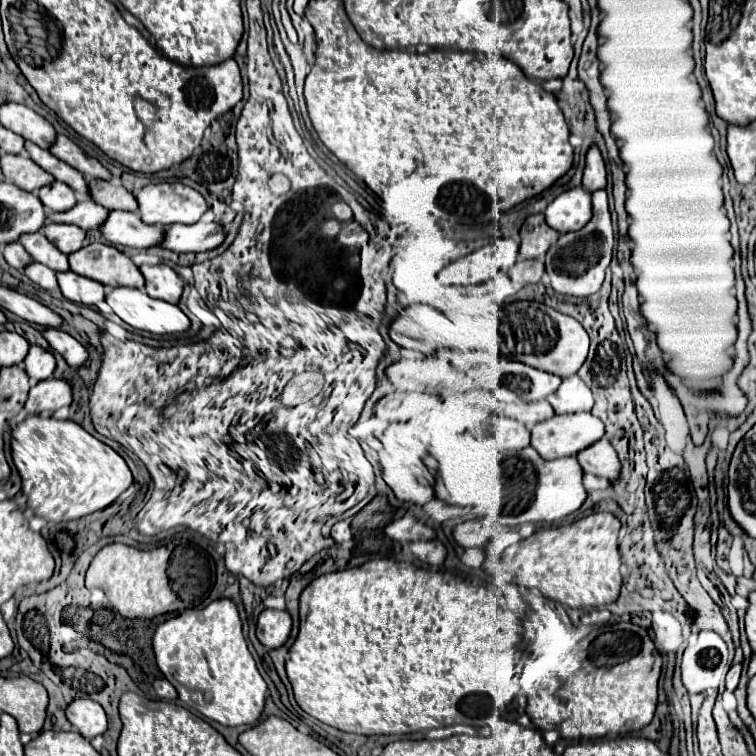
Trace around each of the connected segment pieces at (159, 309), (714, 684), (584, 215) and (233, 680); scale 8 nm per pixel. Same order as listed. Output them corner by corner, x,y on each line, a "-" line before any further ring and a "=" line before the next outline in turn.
114,287
108,289
106,303
128,325
154,335
184,333
190,327
190,319
178,305
148,297
140,289
=
714,631
698,633
698,637
694,637
690,641
690,645
686,647
686,651
684,651
684,657
682,657
682,683
688,689
688,693
702,693
706,689
718,689
718,685
724,681
724,677
726,677
726,690
732,692
738,687
740,673
742,673
742,665
732,667
732,655
728,653
728,647
722,641
722,637
716,635
=
582,187
564,191
546,207
544,215
546,215
546,223
552,225
552,229
556,229
558,233
578,231
592,217
590,193
584,191
=
218,599
204,609
182,612
182,615
164,621
162,625
158,625
152,645
154,645
156,663
160,671
176,687
180,699
186,705
192,705
204,717
218,721
220,725
226,725
226,727
254,725
260,719
262,709
266,705
268,685
258,673
256,661
248,651
248,645
242,633
242,619
232,599

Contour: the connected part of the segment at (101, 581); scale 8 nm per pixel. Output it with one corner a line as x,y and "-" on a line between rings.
110,543
102,547
92,565
86,571
86,587
102,587
112,607
130,619
154,619
164,613
174,613
180,609
178,595
170,589
168,579
168,561
172,555
170,545
162,545
152,551
128,547
122,543

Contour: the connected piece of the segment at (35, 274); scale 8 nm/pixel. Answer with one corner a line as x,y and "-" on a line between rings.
34,263
34,265
28,265
28,269
24,271
36,285
40,285
42,289
46,291
58,291
58,279
56,279
56,271
42,265
42,263

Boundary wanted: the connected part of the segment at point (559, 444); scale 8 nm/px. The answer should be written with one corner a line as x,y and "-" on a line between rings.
592,413
554,415
532,427
532,447
544,459
576,455
604,435
604,423

